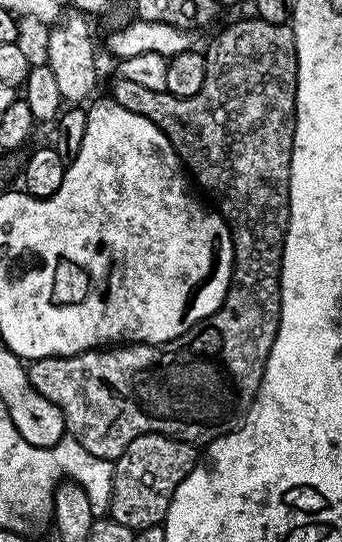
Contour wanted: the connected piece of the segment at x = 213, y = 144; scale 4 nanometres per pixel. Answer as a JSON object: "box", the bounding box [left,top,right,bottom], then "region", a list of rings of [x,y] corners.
{"box":[27,19,296,459],"region":[[[259,19],[252,21],[236,21],[228,25],[216,37],[216,42],[206,49],[206,83],[202,85],[202,91],[198,95],[189,97],[175,97],[164,91],[149,91],[148,88],[134,83],[122,76],[115,78],[112,85],[111,100],[118,102],[126,111],[134,111],[150,123],[157,125],[170,139],[174,151],[184,162],[184,168],[194,178],[195,184],[208,189],[210,196],[216,200],[215,208],[224,218],[228,229],[232,232],[232,278],[228,284],[228,293],[224,297],[224,303],[218,311],[211,313],[206,319],[202,319],[194,327],[190,327],[178,339],[167,341],[161,345],[145,345],[143,343],[124,343],[119,347],[97,347],[88,352],[78,353],[67,357],[48,357],[33,360],[27,366],[28,382],[44,397],[46,401],[65,403],[64,401],[76,401],[78,408],[84,412],[85,438],[92,437],[91,444],[98,457],[115,459],[130,447],[130,443],[138,435],[143,433],[161,433],[167,437],[179,437],[182,441],[193,443],[207,443],[216,438],[230,433],[240,426],[248,408],[256,398],[258,387],[264,378],[266,359],[270,355],[270,347],[276,338],[276,332],[280,326],[280,272],[282,271],[282,259],[284,258],[284,240],[288,227],[288,188],[290,187],[290,163],[292,162],[292,144],[294,143],[294,127],[296,126],[296,40],[292,34],[291,24],[275,25]]]}

